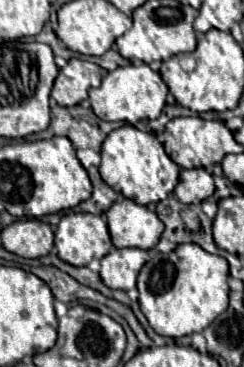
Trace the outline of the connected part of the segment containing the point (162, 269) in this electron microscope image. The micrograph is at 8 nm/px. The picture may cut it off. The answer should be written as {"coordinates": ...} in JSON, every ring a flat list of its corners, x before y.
{"coordinates":[[182,243,170,253,154,253,138,273,138,303,150,327,162,337,184,337,206,329,228,307,228,261,220,255,204,251,196,243]]}

